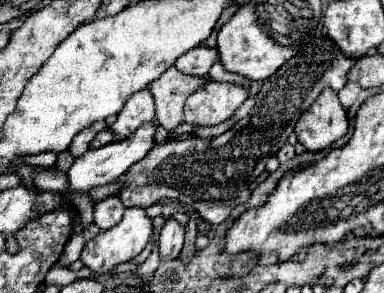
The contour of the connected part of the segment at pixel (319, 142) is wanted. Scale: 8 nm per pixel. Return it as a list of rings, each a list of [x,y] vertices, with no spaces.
[[[323,90],[315,104],[301,114],[295,124],[295,134],[307,150],[323,150],[339,140],[349,128],[347,112],[339,104],[335,90]]]

